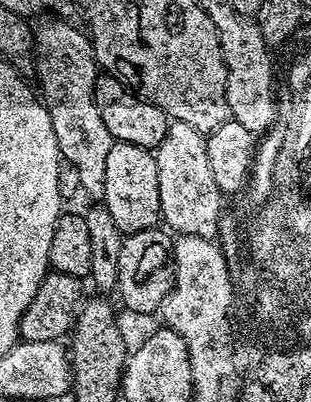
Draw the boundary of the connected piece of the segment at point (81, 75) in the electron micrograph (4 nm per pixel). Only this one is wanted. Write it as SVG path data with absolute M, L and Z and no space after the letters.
M69 20L39 21L42 22L34 29L32 50L32 62L38 68L37 88L46 110L50 112L61 160L76 167L82 184L81 192L87 193L91 202L98 203L104 195L104 171L108 168L108 151L112 151L115 139L108 127L104 127L100 111L96 111L94 84L100 75L100 66L94 54L94 45L81 28L78 30L76 26L69 25Z

